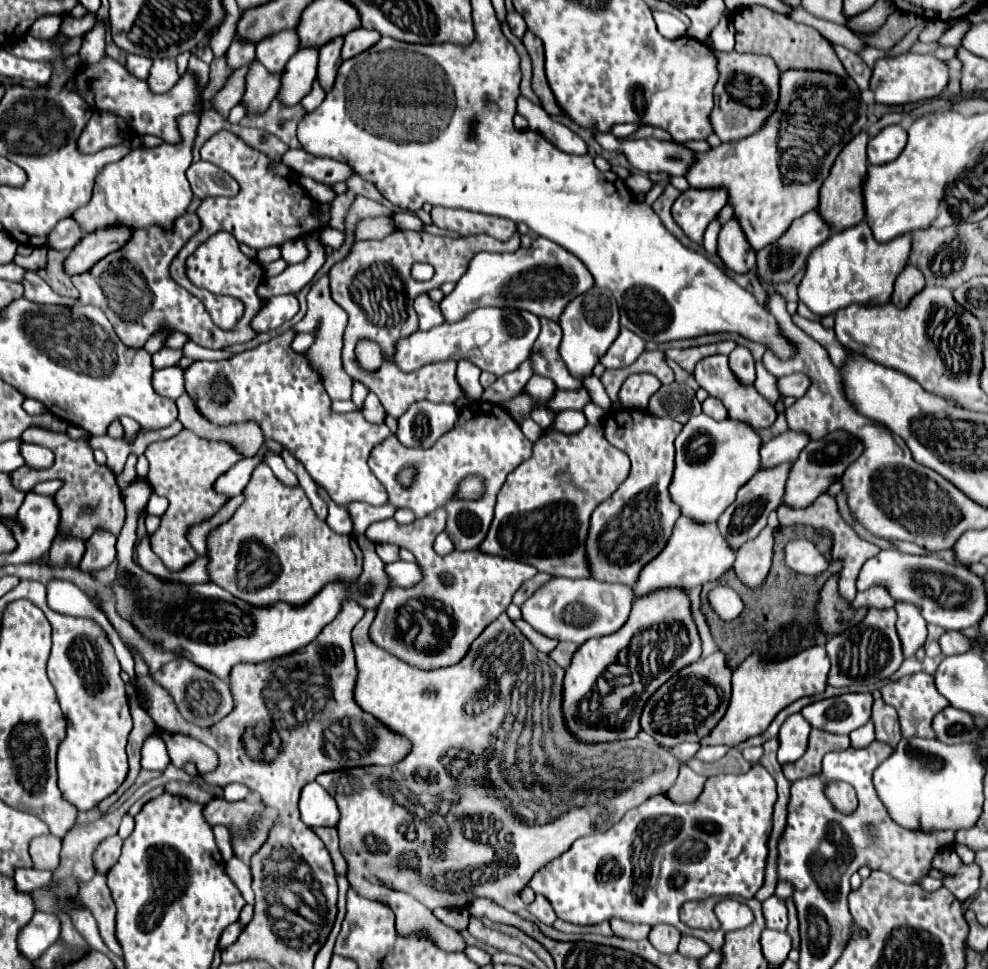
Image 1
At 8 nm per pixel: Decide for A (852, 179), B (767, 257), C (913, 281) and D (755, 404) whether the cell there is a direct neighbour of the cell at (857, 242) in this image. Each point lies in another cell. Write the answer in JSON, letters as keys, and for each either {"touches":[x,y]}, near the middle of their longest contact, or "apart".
{"A":{"touches":[849,227]},"B":{"touches":[816,247]},"C":{"touches":[895,280]},"D":"apart"}

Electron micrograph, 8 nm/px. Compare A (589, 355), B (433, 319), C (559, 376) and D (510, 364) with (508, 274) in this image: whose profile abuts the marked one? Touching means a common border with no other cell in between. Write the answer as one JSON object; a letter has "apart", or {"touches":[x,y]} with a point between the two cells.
{"A":{"touches":[572,299]},"B":{"touches":[441,312]},"C":{"touches":[548,319]},"D":{"touches":[497,307]}}

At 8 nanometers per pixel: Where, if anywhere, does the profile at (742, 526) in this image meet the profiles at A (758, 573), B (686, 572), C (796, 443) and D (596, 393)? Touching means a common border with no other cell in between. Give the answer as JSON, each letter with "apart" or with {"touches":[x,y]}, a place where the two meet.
{"A":{"touches":[751,539]},"B":{"touches":[725,537]},"C":{"touches":[776,465]},"D":"apart"}

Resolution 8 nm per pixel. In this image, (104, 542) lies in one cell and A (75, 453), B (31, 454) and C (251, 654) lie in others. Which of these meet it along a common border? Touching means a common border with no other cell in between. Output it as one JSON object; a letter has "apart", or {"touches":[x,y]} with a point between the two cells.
{"A":{"touches":[104,528]},"B":"apart","C":{"touches":[115,548]}}

